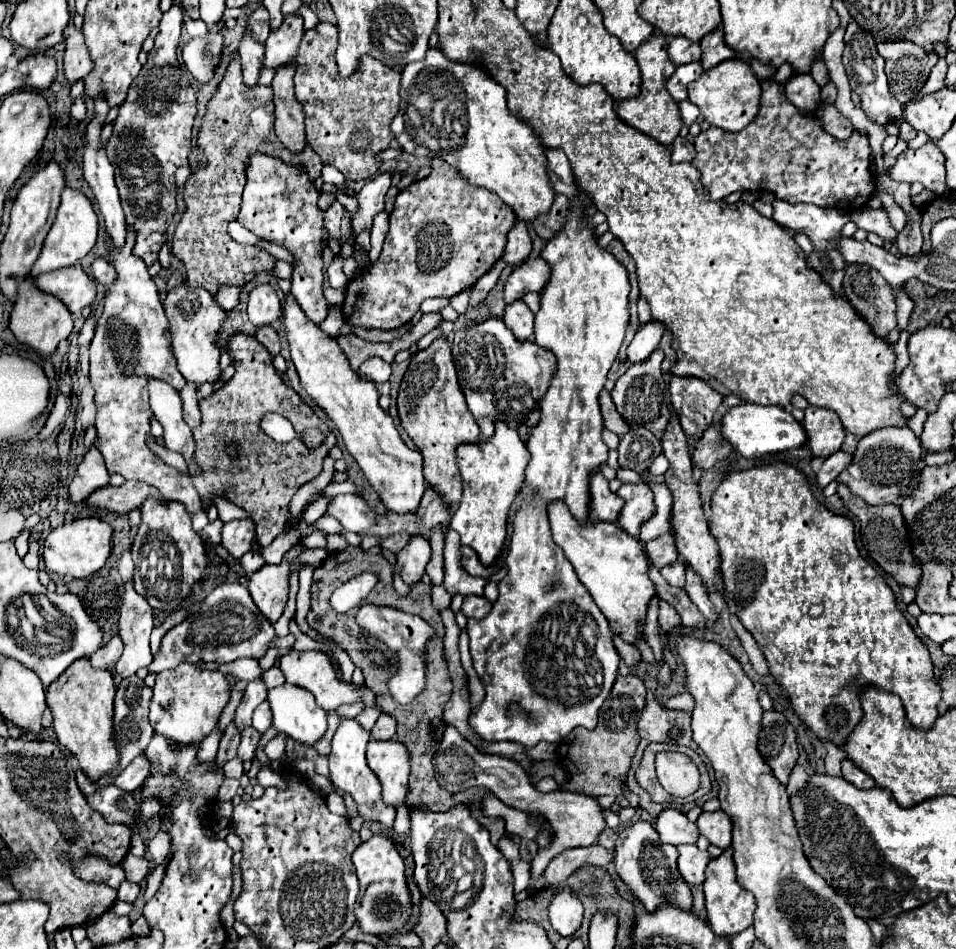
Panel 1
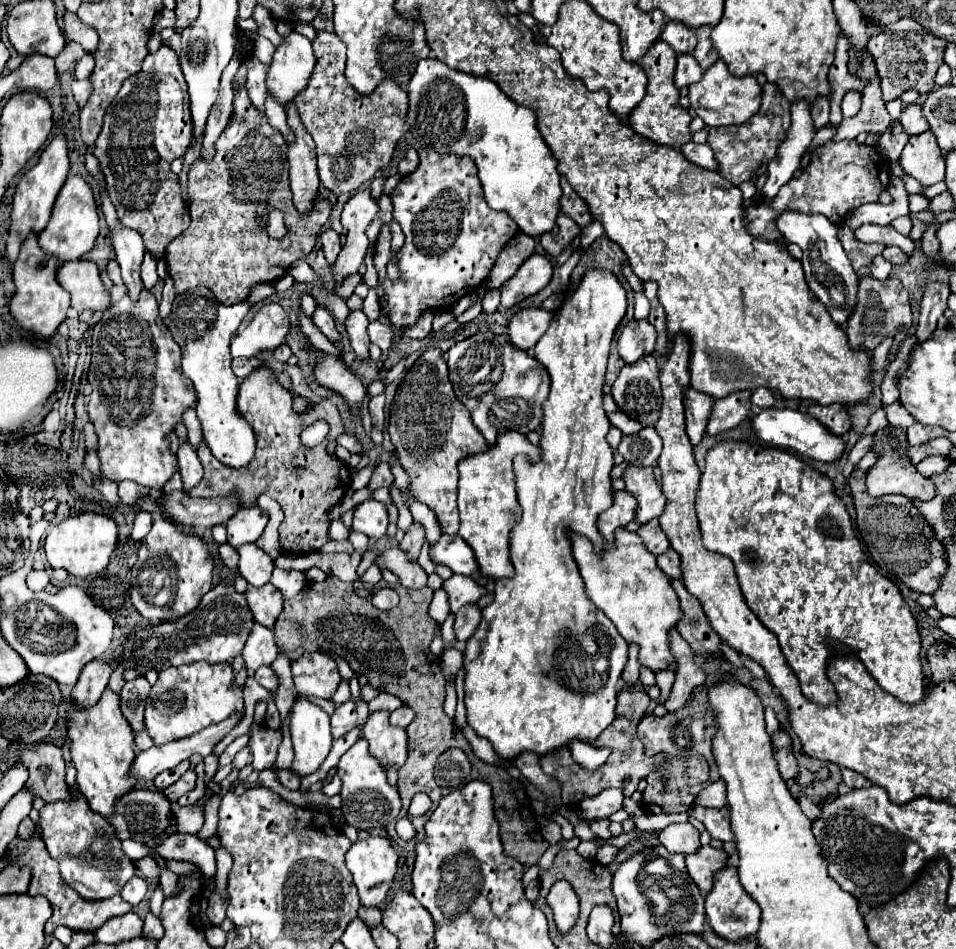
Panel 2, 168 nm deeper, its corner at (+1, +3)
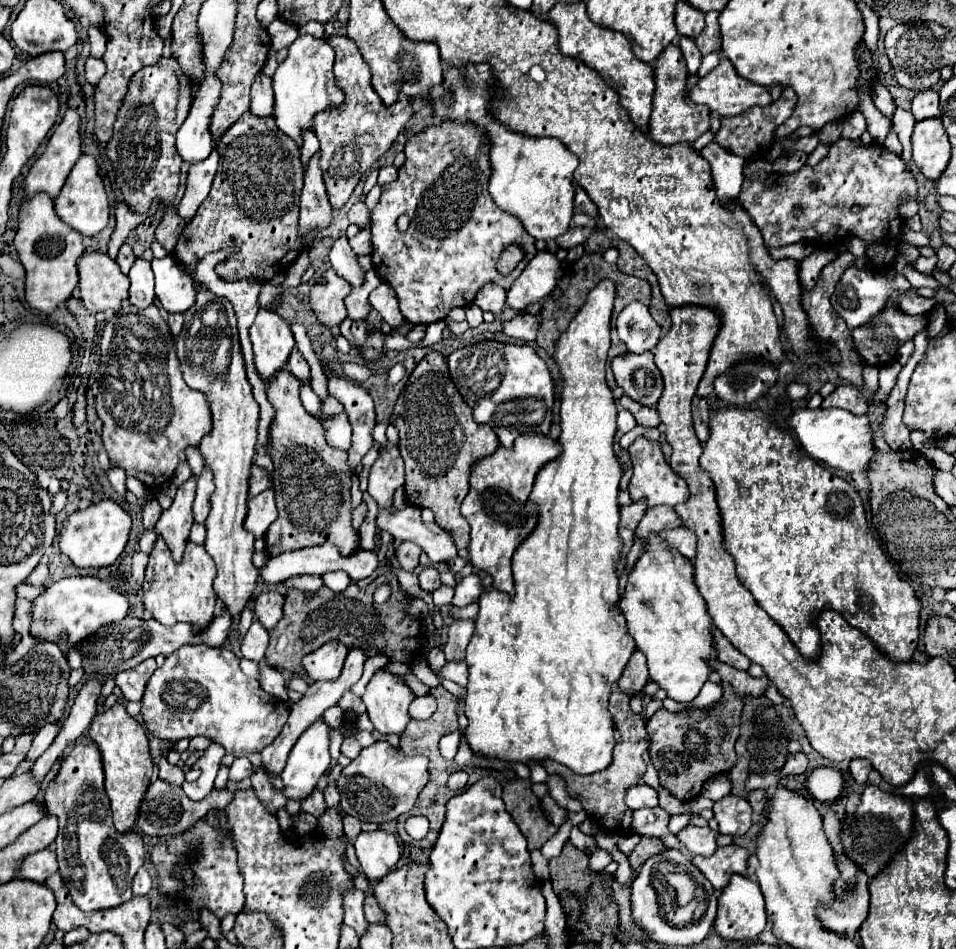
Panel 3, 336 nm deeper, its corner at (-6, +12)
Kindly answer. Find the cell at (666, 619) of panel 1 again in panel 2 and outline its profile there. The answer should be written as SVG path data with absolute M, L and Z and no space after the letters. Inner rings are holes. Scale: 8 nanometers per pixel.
M678 629L670 633L670 651L676 659L676 681L664 707L672 713L672 711L678 711L686 703L694 687L706 681L706 673L694 663L694 653L688 647L688 643L682 639Z

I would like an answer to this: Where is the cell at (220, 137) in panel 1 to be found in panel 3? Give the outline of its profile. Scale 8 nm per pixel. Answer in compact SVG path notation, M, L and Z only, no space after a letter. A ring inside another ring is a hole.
M243 114L217 142L219 152L219 168L211 184L209 196L201 202L197 214L191 222L185 224L181 238L173 250L173 258L191 268L205 254L217 252L225 246L237 246L239 254L229 256L225 262L217 266L217 274L223 280L243 280L243 278L259 278L269 282L275 274L285 274L295 258L301 254L303 242L297 236L299 230L299 194L303 188L303 168L299 160L299 150L287 134L283 134L275 126L275 118L259 118L253 114Z

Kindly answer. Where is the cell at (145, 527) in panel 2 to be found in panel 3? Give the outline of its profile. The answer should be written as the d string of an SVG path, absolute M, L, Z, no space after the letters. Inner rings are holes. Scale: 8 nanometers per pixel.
M147 530L147 532L141 536L141 540L139 540L139 548L141 548L141 552L151 554L151 550L153 550L153 546L155 546L155 540L157 540L155 530Z

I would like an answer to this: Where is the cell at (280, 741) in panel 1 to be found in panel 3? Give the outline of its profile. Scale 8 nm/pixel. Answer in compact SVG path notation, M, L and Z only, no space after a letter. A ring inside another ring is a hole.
M183 646L169 654L163 666L159 666L147 680L141 700L141 716L147 724L147 730L161 740L175 742L181 738L191 740L195 736L205 736L211 742L221 744L225 752L239 758L261 752L279 736L283 724L287 722L289 706L283 700L267 694L255 678L245 676L239 668L239 658L231 650L211 646Z

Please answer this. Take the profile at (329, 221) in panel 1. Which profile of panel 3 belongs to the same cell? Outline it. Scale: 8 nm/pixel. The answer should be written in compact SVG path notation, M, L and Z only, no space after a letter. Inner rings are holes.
M347 238L335 240L335 244L331 248L331 254L329 254L329 260L331 260L333 270L341 278L345 278L351 286L361 286L365 282L365 270L359 266L357 256L351 250Z

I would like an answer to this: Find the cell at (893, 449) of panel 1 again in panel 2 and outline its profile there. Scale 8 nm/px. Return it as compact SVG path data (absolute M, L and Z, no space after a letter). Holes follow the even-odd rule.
M888 425L884 429L878 429L874 433L874 443L872 443L872 453L878 457L878 461L874 463L874 467L870 467L866 471L866 487L868 487L868 495L872 497L880 497L880 495L890 495L890 493L898 493L898 495L904 495L904 497L918 497L922 501L926 499L932 499L936 495L936 489L934 485L922 477L918 471L916 471L916 465L910 461L910 455L908 455L908 437L906 437L906 431L900 429L900 427L894 427L894 425Z

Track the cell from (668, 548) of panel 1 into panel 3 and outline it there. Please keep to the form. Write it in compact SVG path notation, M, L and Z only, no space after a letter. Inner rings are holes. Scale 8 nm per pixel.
M655 506L655 508L649 508L643 520L639 522L637 538L645 546L651 532L661 532L665 528L677 528L677 526L681 526L681 518L673 506Z

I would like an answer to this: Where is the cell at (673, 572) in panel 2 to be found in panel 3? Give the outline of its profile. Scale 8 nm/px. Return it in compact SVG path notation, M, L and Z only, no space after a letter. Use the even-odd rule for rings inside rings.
M679 526L675 530L665 530L661 534L661 538L671 548L675 548L677 552L681 552L685 558L693 560L693 556L695 556L695 532L693 530L687 530L685 526Z

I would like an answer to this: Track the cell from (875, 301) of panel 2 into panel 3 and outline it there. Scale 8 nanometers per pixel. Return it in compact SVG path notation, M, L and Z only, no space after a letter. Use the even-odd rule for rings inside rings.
M889 304L869 326L853 330L853 342L869 366L883 366L893 362L901 344L913 340L925 326L927 316L909 316Z

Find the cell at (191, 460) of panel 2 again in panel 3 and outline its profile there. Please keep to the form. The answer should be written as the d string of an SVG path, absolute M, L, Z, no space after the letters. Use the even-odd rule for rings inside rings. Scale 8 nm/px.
M191 476L183 486L179 486L173 504L163 510L159 522L155 524L157 536L165 538L165 544L171 550L175 562L181 562L183 550L189 540L189 530L193 526L193 506L195 500L195 478Z

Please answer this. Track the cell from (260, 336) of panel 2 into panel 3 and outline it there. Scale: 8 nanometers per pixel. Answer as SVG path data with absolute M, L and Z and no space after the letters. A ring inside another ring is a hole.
M259 308L257 318L251 326L253 342L253 364L263 380L271 380L283 366L295 346L293 334L285 318L275 310Z

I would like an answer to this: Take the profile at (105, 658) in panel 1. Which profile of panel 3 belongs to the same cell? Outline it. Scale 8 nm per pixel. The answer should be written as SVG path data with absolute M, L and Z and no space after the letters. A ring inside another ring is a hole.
M89 678L87 684L79 690L79 696L77 696L75 704L71 706L69 716L65 718L65 724L63 724L61 732L57 734L53 744L47 748L47 752L35 760L35 766L31 770L35 774L35 780L39 780L39 778L43 780L45 774L49 772L49 768L53 766L53 762L63 754L63 750L71 742L75 742L85 732L85 728L91 724L91 720L97 712L99 690L101 690L101 682L95 680L95 678Z

